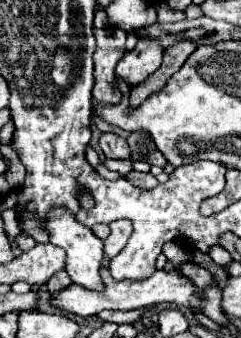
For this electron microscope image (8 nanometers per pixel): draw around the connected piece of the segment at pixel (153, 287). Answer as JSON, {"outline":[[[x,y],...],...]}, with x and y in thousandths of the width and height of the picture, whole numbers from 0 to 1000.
{"outline":[[[423,787],[423,840],[432,840],[423,858],[365,858],[349,846],[290,840],[282,852],[257,852],[249,864],[216,870],[207,893],[241,917],[257,917],[274,929],[315,929],[315,935],[382,935],[382,929],[407,929],[415,917],[564,917],[564,911],[598,911],[622,899],[656,899],[656,893],[730,893],[739,905],[780,905],[797,917],[838,905],[838,917],[863,941],[896,941],[896,929],[913,929],[913,917],[921,917],[921,905],[913,905],[921,858],[913,858],[913,846],[896,846],[896,834],[863,858],[838,858],[846,888],[830,888],[813,876],[822,852],[772,817],[739,817],[722,799],[714,805],[647,799],[639,817],[622,817],[614,828],[589,828],[589,834],[548,834],[548,828],[490,834],[456,817],[448,787]]]}

